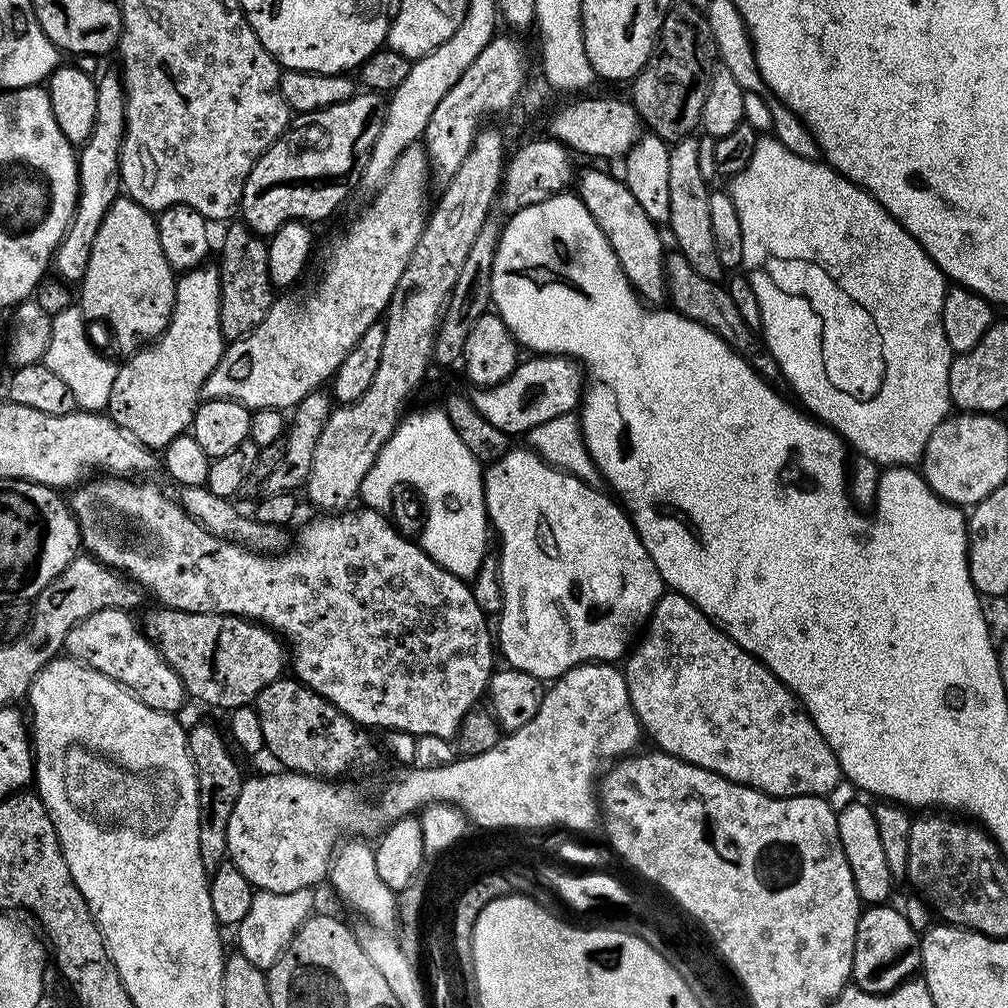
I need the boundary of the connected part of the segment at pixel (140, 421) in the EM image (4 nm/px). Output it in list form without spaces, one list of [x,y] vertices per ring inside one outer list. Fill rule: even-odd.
[[[216,266],[208,267],[192,268],[177,279],[174,310],[166,330],[151,344],[131,353],[125,359],[128,361],[117,367],[114,386],[110,386],[107,415],[112,417],[118,427],[134,434],[138,442],[153,450],[163,450],[167,444],[174,442],[174,438],[185,435],[191,429],[206,378],[214,366],[218,366],[226,347],[220,325],[220,269]]]

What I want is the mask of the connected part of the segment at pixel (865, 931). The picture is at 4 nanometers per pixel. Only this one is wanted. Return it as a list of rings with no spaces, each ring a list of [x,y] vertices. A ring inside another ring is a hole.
[[[868,906],[861,911],[854,938],[851,983],[864,992],[892,992],[920,968],[920,936],[895,906]]]

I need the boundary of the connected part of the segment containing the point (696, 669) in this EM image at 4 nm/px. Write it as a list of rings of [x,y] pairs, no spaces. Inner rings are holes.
[[[665,591],[649,616],[638,643],[627,653],[622,671],[640,727],[661,752],[702,766],[714,774],[722,774],[728,780],[757,788],[767,796],[826,798],[842,779],[834,750],[830,750],[826,738],[822,738],[818,726],[814,726],[796,695],[758,657],[738,646],[685,596]]]

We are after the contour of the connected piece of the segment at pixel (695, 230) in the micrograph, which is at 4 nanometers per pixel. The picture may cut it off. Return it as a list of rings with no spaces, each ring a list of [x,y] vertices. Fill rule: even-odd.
[[[689,134],[669,147],[670,162],[670,214],[667,225],[676,240],[677,251],[702,278],[714,281],[725,275],[726,269],[718,262],[718,246],[714,246],[714,229],[710,226],[710,182],[698,170],[699,139]]]

